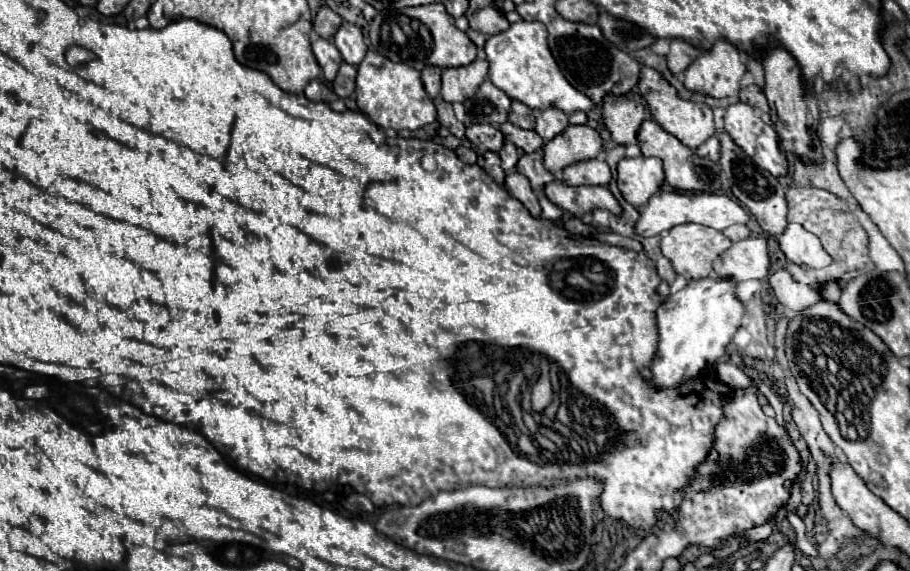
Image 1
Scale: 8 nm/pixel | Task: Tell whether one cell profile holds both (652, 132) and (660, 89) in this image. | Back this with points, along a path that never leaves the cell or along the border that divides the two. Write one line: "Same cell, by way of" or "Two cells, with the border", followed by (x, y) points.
Two cells, with the border (651, 118), (665, 132), (675, 136), (681, 144), (691, 148), (691, 150), (695, 150)

